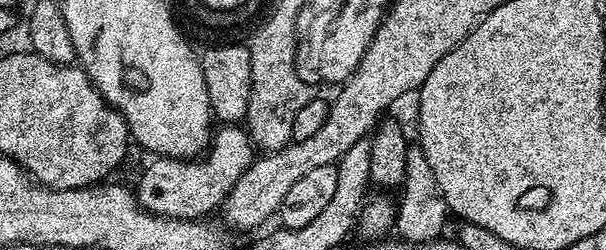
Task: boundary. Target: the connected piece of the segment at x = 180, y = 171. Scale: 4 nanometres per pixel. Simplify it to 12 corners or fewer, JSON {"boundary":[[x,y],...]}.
{"boundary":[[223,125],[202,161],[152,158],[139,205],[166,219],[218,212],[253,162]]}

